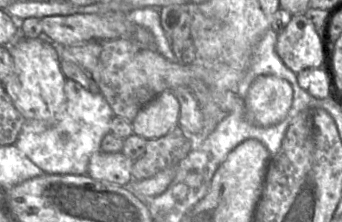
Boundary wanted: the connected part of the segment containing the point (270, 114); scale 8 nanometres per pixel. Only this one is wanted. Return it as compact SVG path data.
M274 75L258 76L244 97L245 116L260 127L278 124L287 116L293 101L291 84Z

